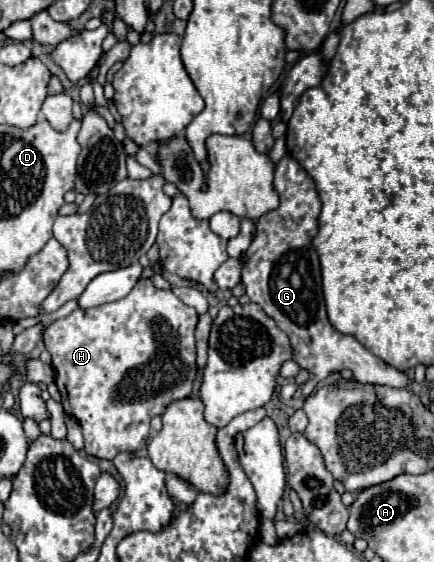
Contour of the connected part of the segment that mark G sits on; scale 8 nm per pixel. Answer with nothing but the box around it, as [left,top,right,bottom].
[242,156,412,388]

